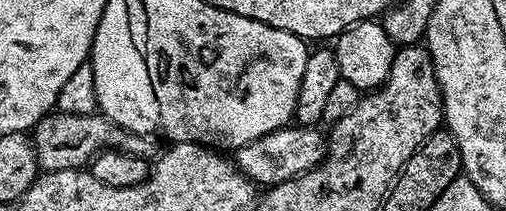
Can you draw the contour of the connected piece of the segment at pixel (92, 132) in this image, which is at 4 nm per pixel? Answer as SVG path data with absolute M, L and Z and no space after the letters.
M56 110L46 115L40 123L33 128L33 142L35 157L44 172L48 171L77 171L88 166L100 151L118 149L126 155L136 155L142 159L150 160L156 154L156 140L150 135L136 135L134 131L124 131L116 127L110 119L102 114L78 115Z

